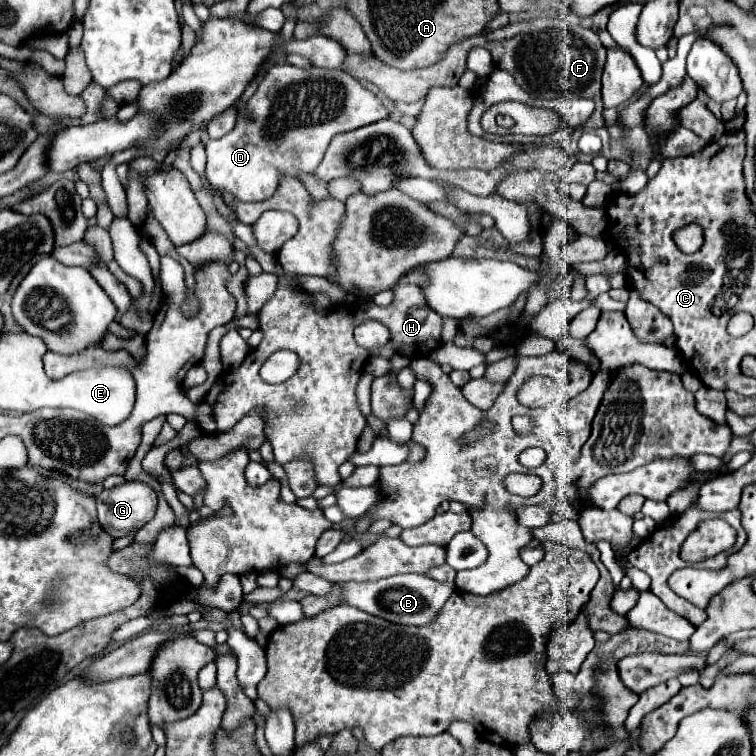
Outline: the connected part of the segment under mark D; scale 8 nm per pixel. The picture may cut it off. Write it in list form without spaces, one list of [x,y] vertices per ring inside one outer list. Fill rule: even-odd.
[[[276,62],[246,102],[246,114],[236,118],[234,130],[218,140],[208,140],[206,178],[218,192],[228,190],[242,202],[268,200],[282,174],[312,172],[336,134],[384,118],[388,118],[388,108],[382,100],[348,72]]]

